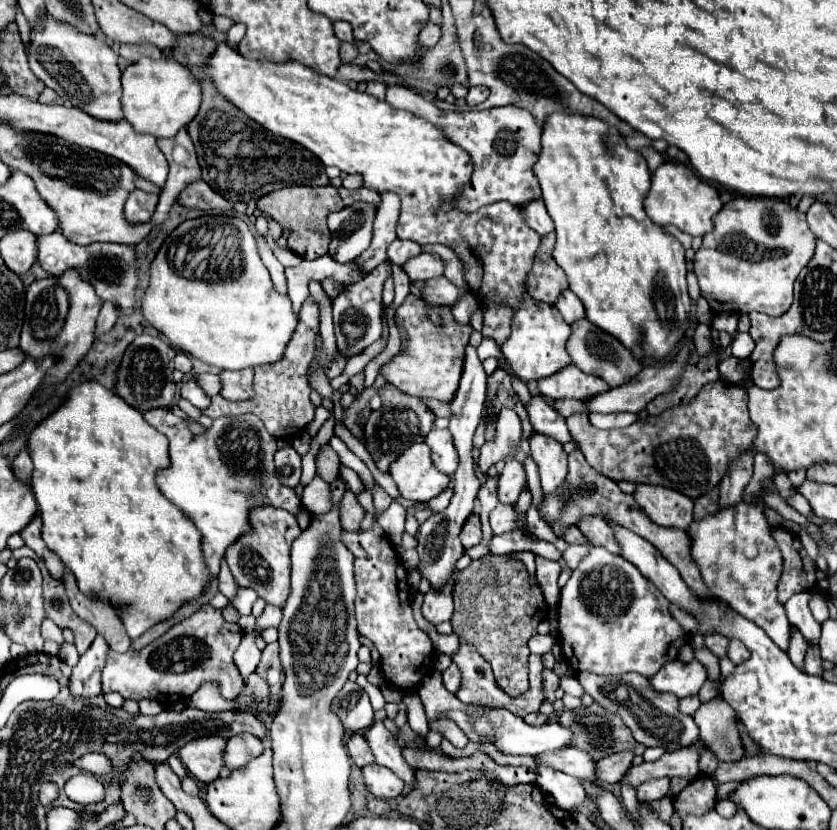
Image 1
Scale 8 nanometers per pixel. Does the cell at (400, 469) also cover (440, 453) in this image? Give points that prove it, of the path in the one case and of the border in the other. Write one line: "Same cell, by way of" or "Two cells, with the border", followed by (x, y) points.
Two cells, with the border (425, 441), (425, 444), (430, 448), (431, 460), (435, 468), (451, 478)

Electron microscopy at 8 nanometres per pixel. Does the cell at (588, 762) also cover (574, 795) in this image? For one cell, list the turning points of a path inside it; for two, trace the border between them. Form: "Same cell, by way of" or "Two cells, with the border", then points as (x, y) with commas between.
Two cells, with the border (537, 762), (546, 764), (548, 765), (548, 767), (553, 768), (553, 770), (564, 772), (565, 774), (578, 778), (581, 781)

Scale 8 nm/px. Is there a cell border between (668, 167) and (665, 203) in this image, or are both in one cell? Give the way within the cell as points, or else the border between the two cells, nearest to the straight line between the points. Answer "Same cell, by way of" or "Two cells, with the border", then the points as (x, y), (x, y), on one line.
Same cell, by way of (664, 178)

